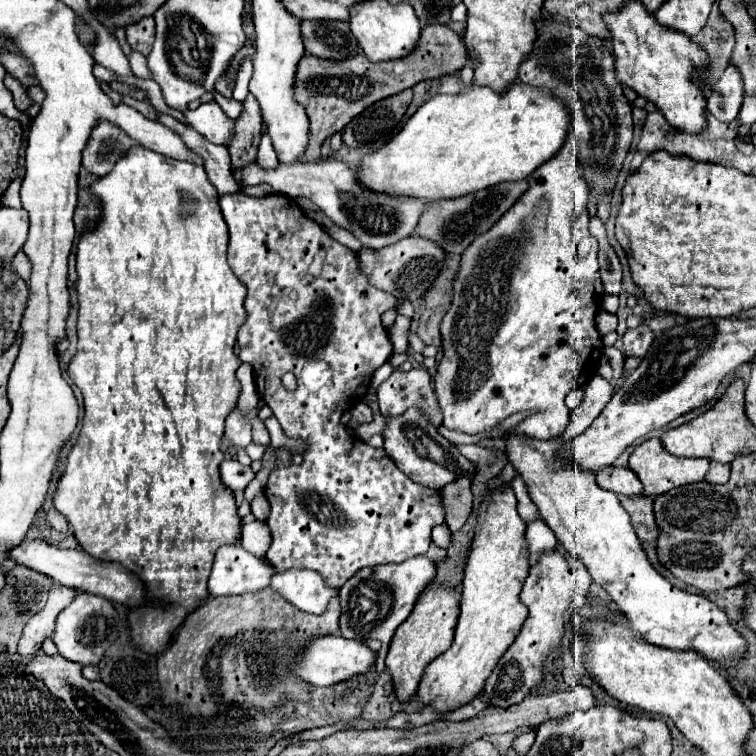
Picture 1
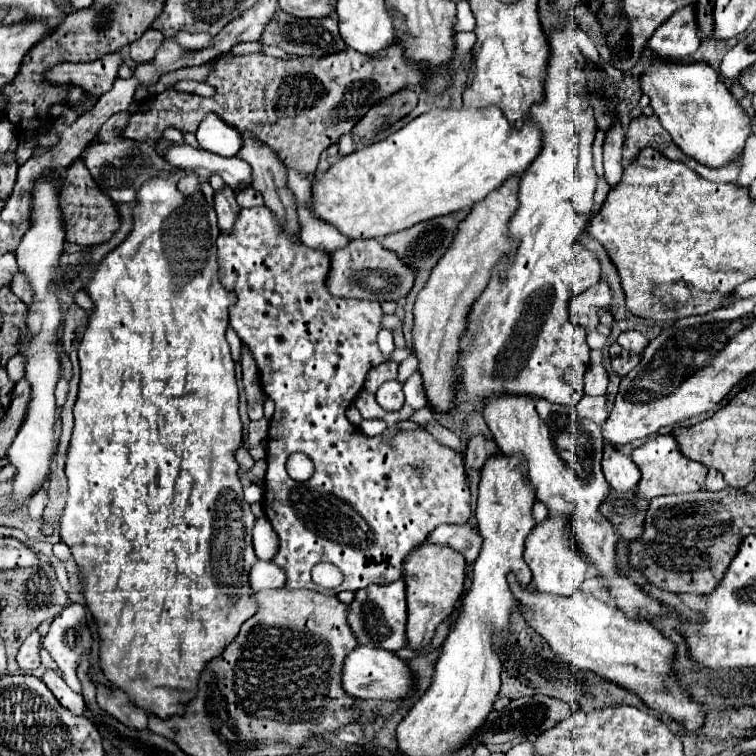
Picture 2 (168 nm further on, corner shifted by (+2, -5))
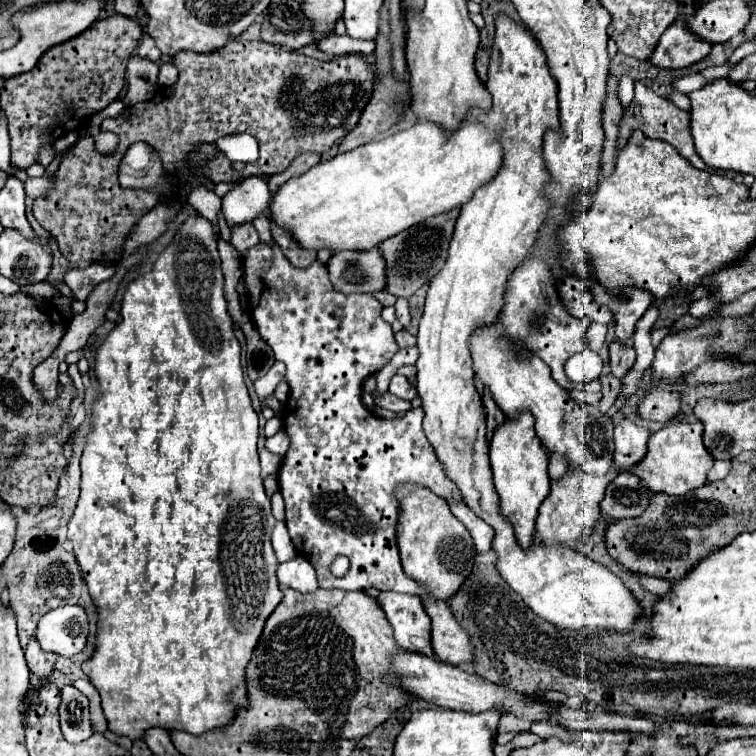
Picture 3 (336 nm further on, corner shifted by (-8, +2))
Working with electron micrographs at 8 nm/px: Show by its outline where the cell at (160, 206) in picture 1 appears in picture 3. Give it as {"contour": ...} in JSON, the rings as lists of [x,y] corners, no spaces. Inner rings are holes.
{"contour":[[[196,214],[196,216],[188,216],[184,224],[180,224],[176,236],[172,238],[172,244],[166,246],[158,260],[154,262],[152,270],[138,276],[136,280],[132,280],[124,292],[124,298],[120,302],[120,316],[122,322],[118,322],[114,326],[112,332],[108,332],[106,340],[102,342],[102,346],[96,350],[96,380],[98,380],[98,388],[96,388],[96,400],[92,404],[92,418],[90,418],[90,432],[86,436],[86,446],[82,452],[82,492],[80,492],[80,500],[76,506],[76,512],[72,516],[72,520],[68,522],[68,538],[74,546],[74,554],[76,560],[82,568],[84,574],[84,582],[88,584],[90,596],[98,608],[98,638],[96,638],[96,650],[94,656],[82,664],[84,674],[88,674],[90,682],[96,686],[96,690],[100,692],[102,698],[102,710],[104,716],[108,720],[108,728],[114,734],[124,734],[130,740],[142,738],[142,734],[152,728],[152,726],[160,726],[166,730],[184,730],[190,734],[202,734],[204,730],[216,728],[216,726],[224,726],[228,722],[232,722],[232,714],[236,712],[236,708],[246,706],[246,690],[244,690],[244,668],[250,662],[250,654],[252,654],[252,646],[256,646],[258,638],[260,638],[260,628],[264,628],[264,622],[268,618],[268,614],[272,614],[272,610],[280,604],[282,600],[282,592],[278,588],[278,580],[276,580],[276,556],[270,544],[270,532],[272,526],[276,524],[276,518],[270,512],[270,498],[264,492],[262,480],[260,480],[260,464],[258,464],[258,414],[254,412],[252,404],[250,404],[250,396],[248,396],[248,388],[244,384],[244,372],[242,372],[242,364],[240,364],[240,342],[234,336],[234,328],[232,328],[232,318],[228,314],[228,300],[224,296],[224,276],[220,270],[220,256],[218,256],[218,234],[212,226],[210,220],[206,220],[204,216]]]}

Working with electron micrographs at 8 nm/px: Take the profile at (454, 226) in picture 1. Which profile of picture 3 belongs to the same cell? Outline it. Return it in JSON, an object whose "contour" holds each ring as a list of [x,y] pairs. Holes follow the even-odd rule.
{"contour":[[[450,210],[450,212],[438,214],[438,216],[432,216],[380,244],[380,250],[388,262],[386,292],[390,292],[398,298],[400,296],[410,298],[422,284],[430,282],[432,276],[440,272],[440,268],[444,266],[444,260],[446,260],[446,250],[448,250],[452,232],[454,232],[456,218],[458,218],[458,210]]]}

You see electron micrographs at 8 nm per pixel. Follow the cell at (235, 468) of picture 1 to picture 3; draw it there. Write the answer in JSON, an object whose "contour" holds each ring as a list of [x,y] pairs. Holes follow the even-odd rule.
{"contour":[[[280,430],[278,434],[266,440],[266,450],[272,454],[284,456],[284,450],[288,450],[288,438],[284,438],[284,430]]]}

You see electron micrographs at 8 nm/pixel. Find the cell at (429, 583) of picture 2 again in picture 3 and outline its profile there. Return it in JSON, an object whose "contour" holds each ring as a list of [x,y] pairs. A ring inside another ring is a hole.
{"contour":[[[400,486],[396,498],[404,506],[404,516],[400,516],[400,558],[406,576],[422,584],[428,598],[450,600],[472,574],[476,548],[470,532],[454,518],[448,504],[430,490]]]}

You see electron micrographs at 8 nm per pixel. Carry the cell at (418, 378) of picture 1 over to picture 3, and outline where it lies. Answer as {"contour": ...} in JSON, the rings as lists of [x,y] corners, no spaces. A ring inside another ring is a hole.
{"contour":[[[396,374],[390,382],[390,394],[398,396],[398,398],[404,398],[404,400],[414,400],[416,398],[416,388],[408,382],[406,376]]]}

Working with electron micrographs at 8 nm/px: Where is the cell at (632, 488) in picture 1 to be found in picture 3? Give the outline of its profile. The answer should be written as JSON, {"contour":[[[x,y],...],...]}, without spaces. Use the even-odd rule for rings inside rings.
{"contour":[[[624,420],[624,424],[616,424],[614,428],[614,466],[618,470],[630,470],[646,456],[646,442],[648,442],[648,428],[640,428],[632,424],[632,420]]]}

